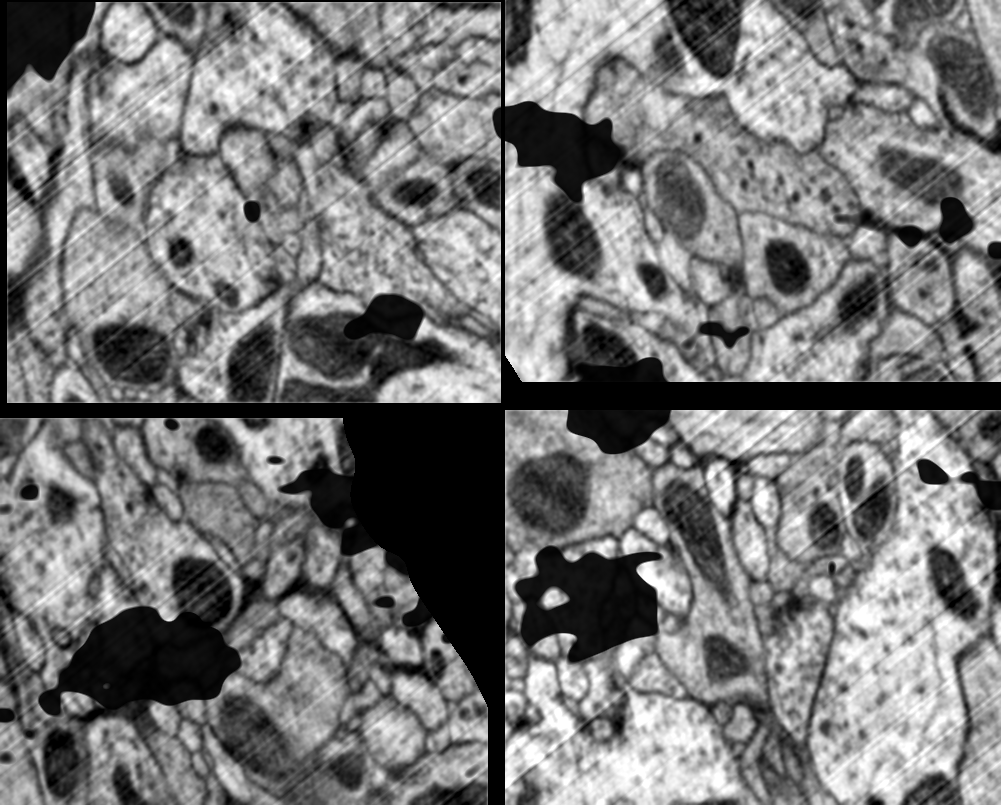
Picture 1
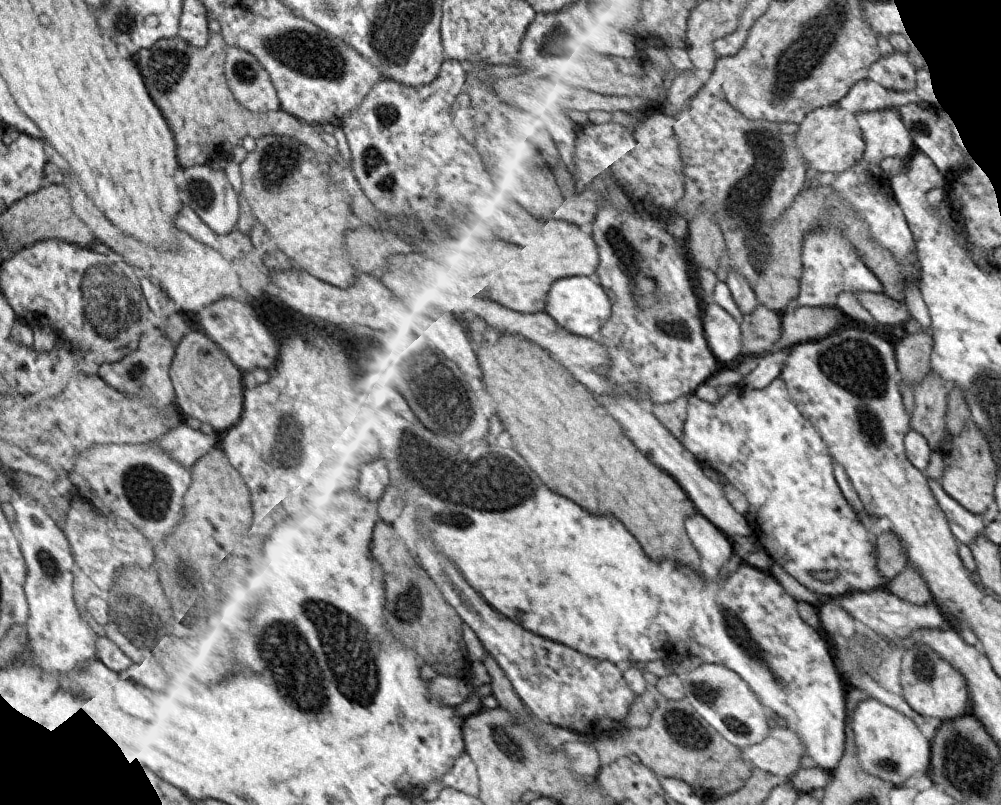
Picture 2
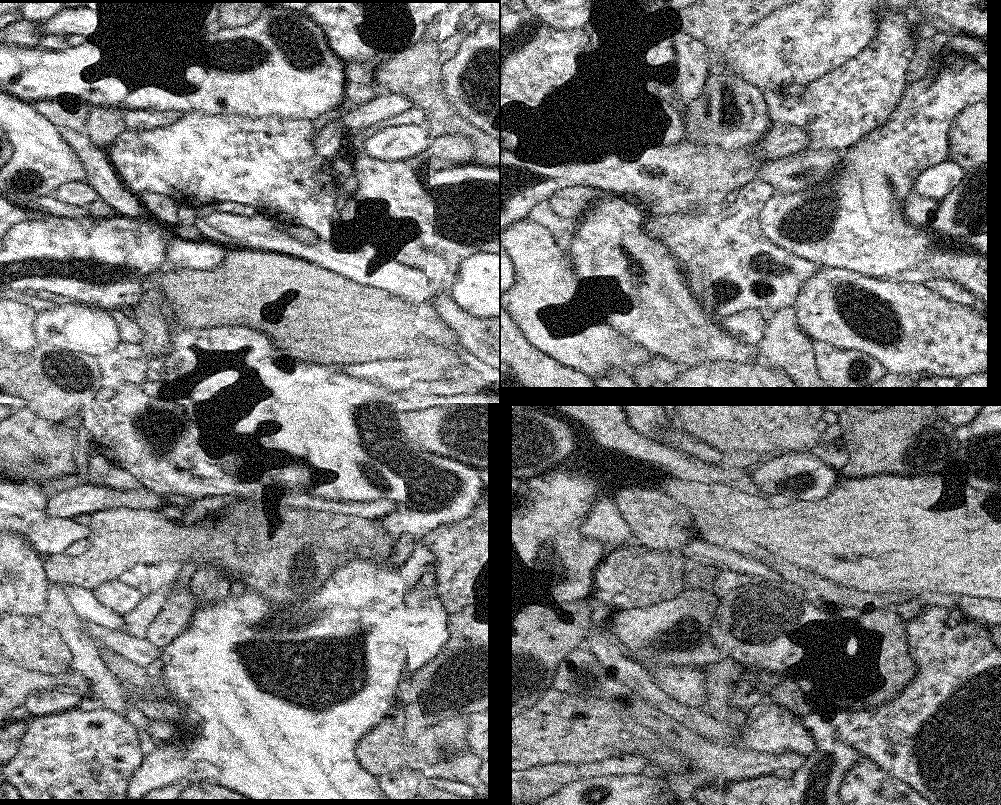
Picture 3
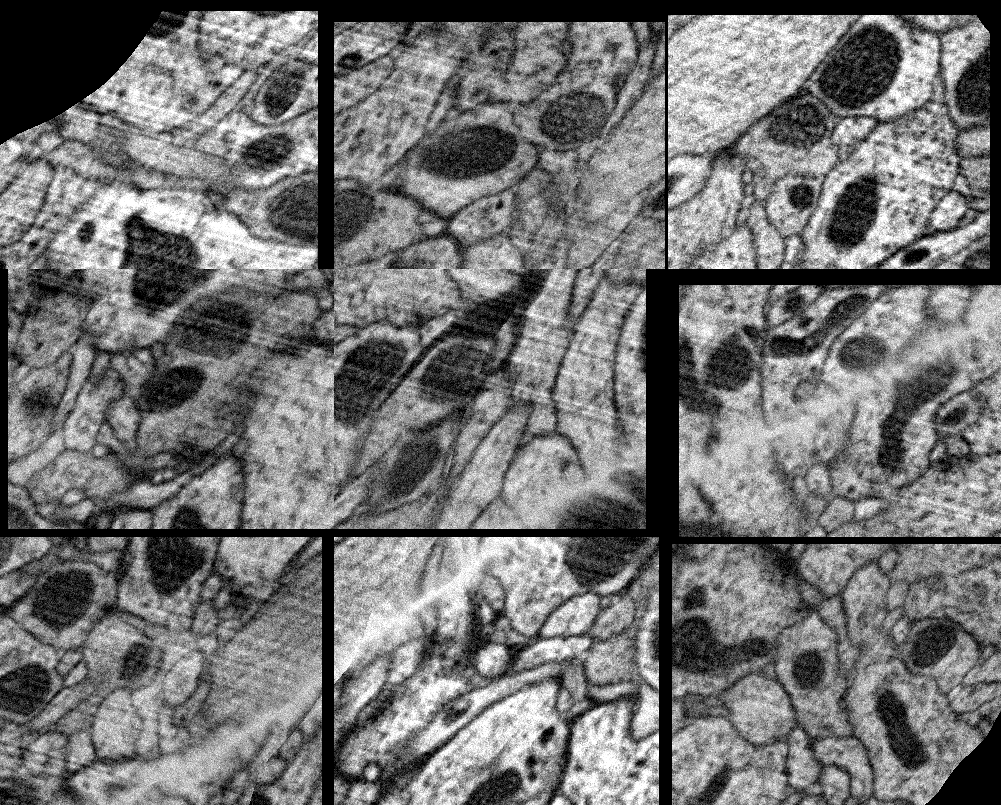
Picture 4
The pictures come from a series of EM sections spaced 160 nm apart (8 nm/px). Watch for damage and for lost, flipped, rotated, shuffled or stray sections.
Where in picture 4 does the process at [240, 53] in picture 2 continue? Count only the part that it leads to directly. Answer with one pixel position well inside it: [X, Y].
[793, 199]

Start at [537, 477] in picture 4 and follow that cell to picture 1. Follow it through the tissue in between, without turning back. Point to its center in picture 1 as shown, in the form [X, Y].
[127, 28]

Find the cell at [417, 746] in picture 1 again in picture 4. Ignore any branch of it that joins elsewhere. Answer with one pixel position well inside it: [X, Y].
[759, 711]

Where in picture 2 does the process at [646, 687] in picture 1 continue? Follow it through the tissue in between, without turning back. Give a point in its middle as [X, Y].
[465, 779]

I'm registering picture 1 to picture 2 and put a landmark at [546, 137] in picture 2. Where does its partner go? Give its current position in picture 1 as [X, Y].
[282, 147]

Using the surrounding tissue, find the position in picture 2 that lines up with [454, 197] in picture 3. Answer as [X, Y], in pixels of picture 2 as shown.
[660, 293]

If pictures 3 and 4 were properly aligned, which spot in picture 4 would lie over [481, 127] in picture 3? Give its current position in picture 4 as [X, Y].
[678, 622]

